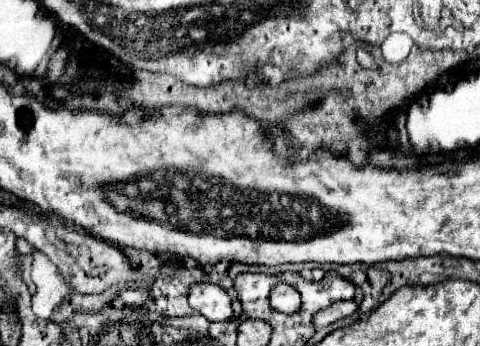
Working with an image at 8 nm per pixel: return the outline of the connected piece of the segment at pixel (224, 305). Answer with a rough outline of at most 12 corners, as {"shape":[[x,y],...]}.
{"shape":[[192,285],[188,303],[208,321],[228,321],[232,301],[220,285]]}

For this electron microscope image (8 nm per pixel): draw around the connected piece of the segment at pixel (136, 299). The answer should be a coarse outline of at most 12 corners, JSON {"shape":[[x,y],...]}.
{"shape":[[122,291],[120,299],[126,305],[140,305],[150,295],[144,291]]}

